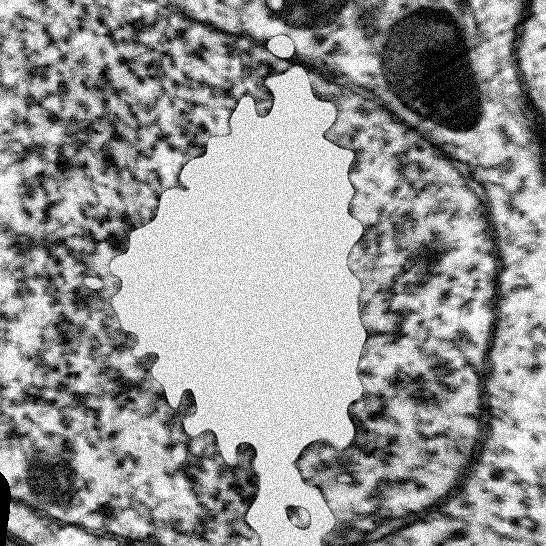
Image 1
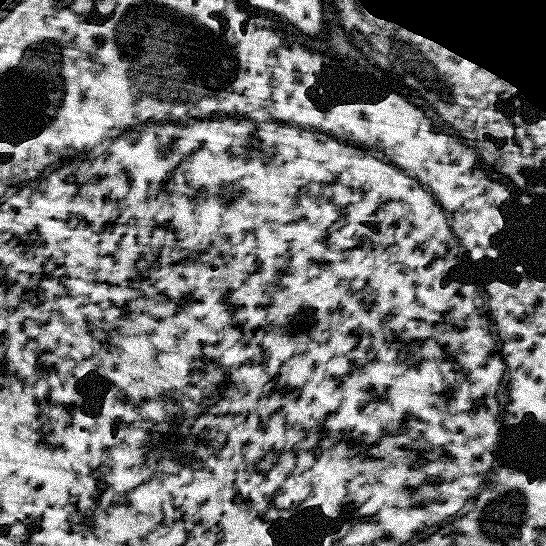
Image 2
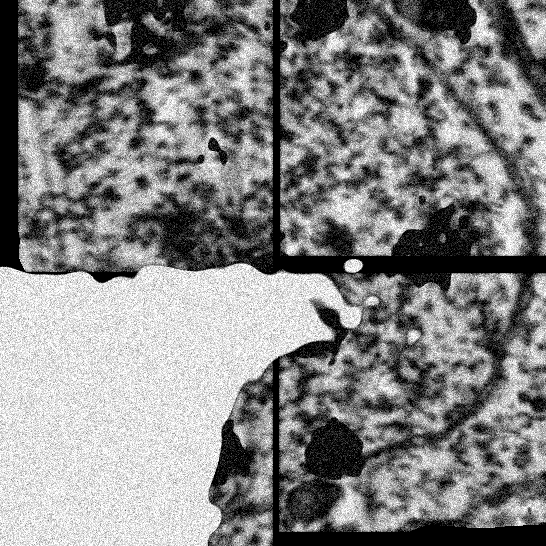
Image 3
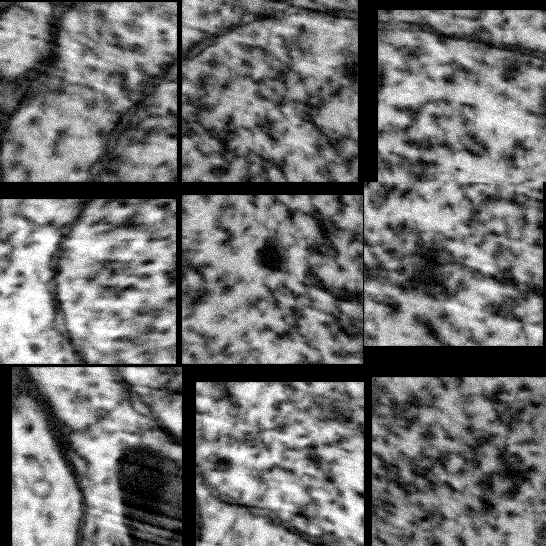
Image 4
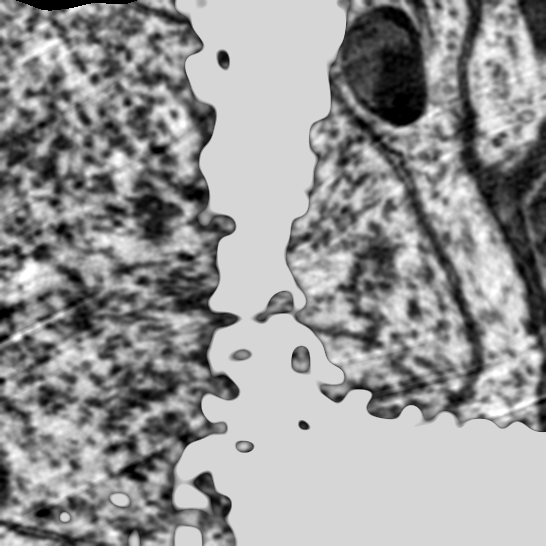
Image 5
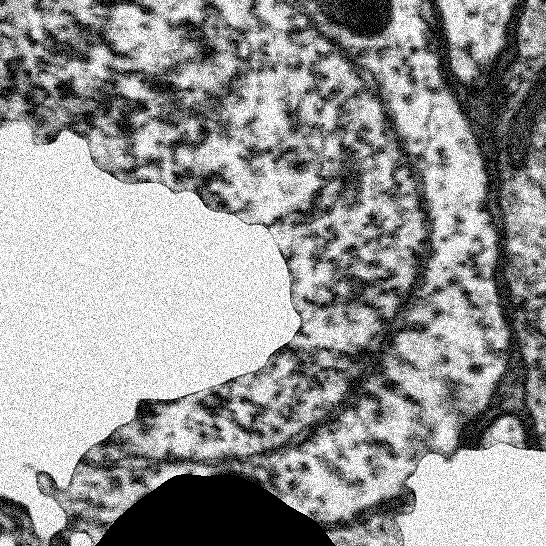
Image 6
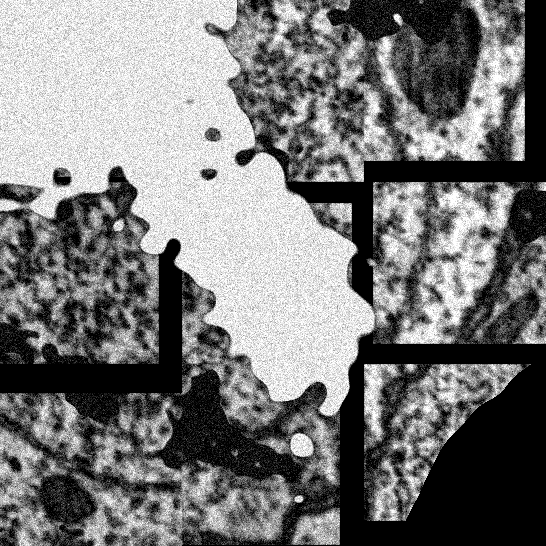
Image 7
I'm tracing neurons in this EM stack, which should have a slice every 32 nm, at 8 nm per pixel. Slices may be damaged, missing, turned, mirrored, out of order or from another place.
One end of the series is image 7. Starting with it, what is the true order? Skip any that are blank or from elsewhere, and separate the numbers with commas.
7, 3, 2, 4, 6, 5, 1

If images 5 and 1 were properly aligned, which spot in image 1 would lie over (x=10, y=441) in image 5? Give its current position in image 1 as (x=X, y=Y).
(x=79, y=439)

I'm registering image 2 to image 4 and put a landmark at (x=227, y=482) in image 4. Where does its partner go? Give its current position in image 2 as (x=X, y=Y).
(x=149, y=140)

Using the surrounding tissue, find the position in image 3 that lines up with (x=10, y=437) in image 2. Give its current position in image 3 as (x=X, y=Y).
(x=39, y=133)

